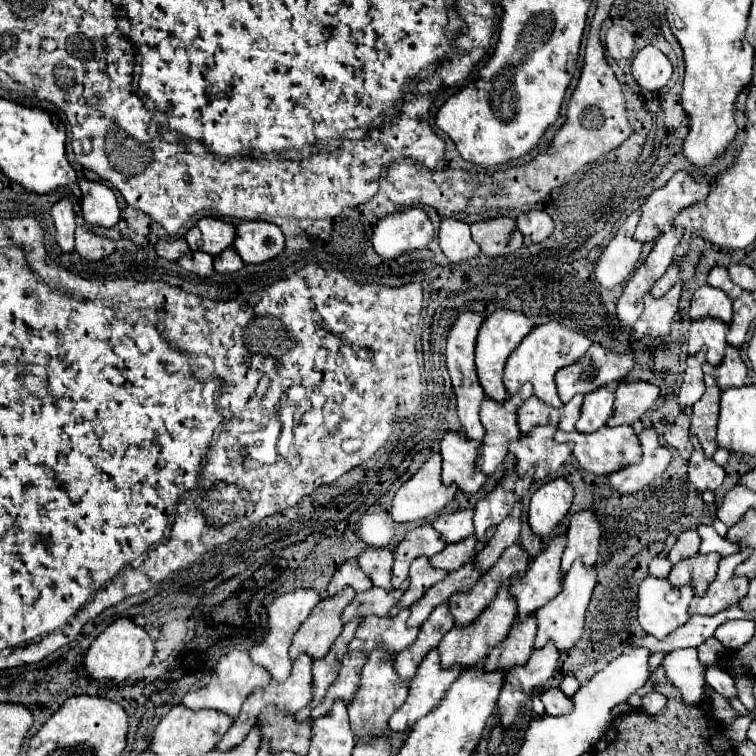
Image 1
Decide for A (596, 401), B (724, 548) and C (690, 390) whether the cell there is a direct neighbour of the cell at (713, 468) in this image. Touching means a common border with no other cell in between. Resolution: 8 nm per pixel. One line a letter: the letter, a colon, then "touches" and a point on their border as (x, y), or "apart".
A: apart
B: apart
C: apart

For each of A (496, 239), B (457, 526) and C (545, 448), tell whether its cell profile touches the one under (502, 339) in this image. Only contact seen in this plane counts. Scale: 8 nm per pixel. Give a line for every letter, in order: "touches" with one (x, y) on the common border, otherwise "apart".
A: apart
B: apart
C: apart

